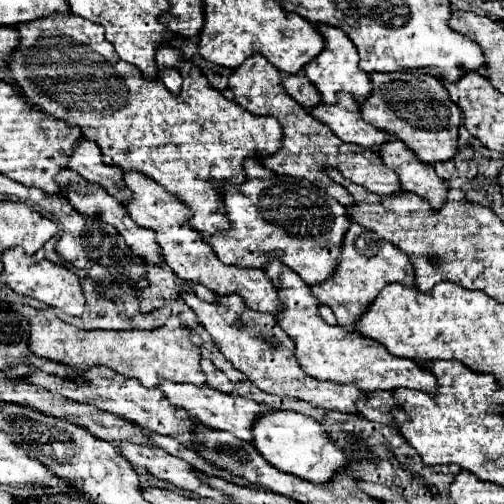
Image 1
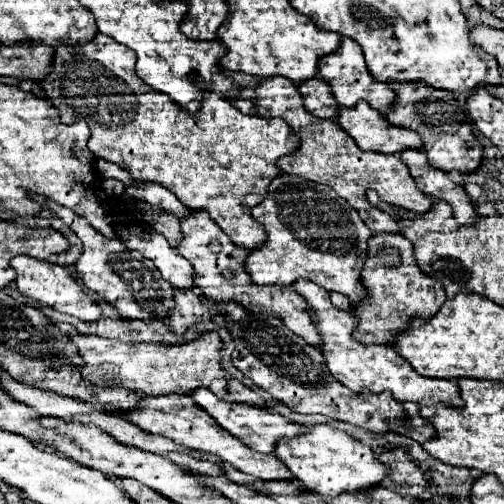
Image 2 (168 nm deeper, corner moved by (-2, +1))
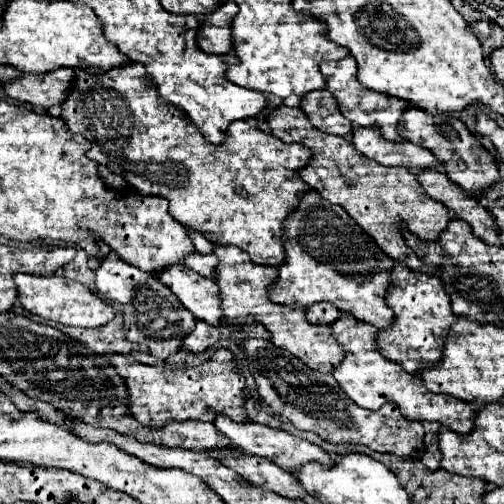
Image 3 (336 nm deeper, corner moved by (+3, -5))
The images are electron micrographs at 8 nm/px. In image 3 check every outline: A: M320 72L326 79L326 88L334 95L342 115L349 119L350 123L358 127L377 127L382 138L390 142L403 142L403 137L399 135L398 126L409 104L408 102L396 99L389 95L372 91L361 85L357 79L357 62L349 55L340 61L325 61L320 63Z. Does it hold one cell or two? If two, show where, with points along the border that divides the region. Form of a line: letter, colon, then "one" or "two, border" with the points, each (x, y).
A: one

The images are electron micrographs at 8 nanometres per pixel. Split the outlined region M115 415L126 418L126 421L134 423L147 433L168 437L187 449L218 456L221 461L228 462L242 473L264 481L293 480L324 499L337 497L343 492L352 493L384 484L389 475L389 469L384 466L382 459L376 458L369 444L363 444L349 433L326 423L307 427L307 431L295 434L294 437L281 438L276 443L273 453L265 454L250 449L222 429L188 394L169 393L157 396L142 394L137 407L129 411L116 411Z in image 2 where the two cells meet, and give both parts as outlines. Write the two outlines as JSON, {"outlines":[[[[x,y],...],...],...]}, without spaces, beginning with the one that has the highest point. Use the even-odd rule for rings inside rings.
{"outlines":[[[[169,393],[168,395],[157,396],[142,394],[137,407],[129,411],[116,411],[115,415],[126,418],[126,421],[134,423],[139,429],[147,433],[168,437],[177,445],[182,445],[187,449],[195,449],[202,453],[218,456],[221,461],[228,462],[234,469],[253,475],[260,480],[293,480],[292,473],[273,453],[260,453],[244,445],[242,441],[222,429],[214,421],[214,418],[210,417],[210,414],[206,413],[204,409],[198,407],[188,394]]],[[[326,423],[307,427],[307,431],[295,434],[294,437],[281,438],[276,443],[273,454],[289,469],[294,482],[304,485],[324,499],[384,484],[389,475],[389,469],[384,466],[382,459],[376,458],[369,444],[363,444],[349,433]]]]}

